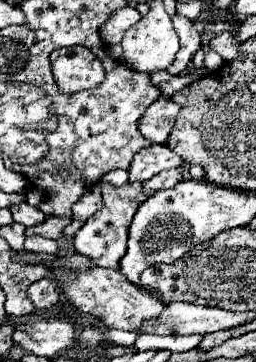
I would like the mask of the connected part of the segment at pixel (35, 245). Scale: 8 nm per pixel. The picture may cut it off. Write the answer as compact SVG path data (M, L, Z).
M33 235L33 237L25 239L25 249L33 251L33 253L51 253L51 255L55 255L57 253L57 241Z

